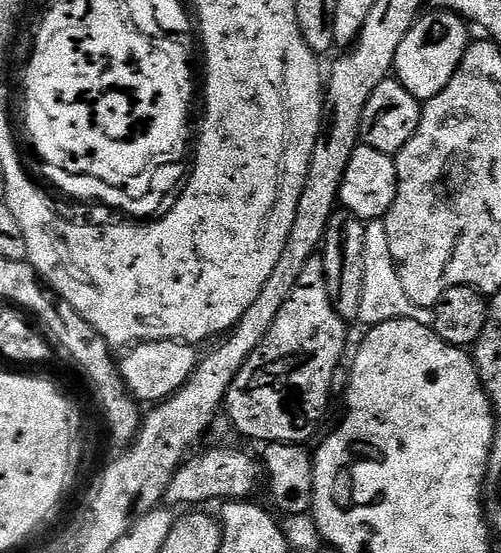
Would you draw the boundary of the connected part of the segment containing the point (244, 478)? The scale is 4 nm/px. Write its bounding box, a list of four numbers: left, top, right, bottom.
[162,446,263,508]

